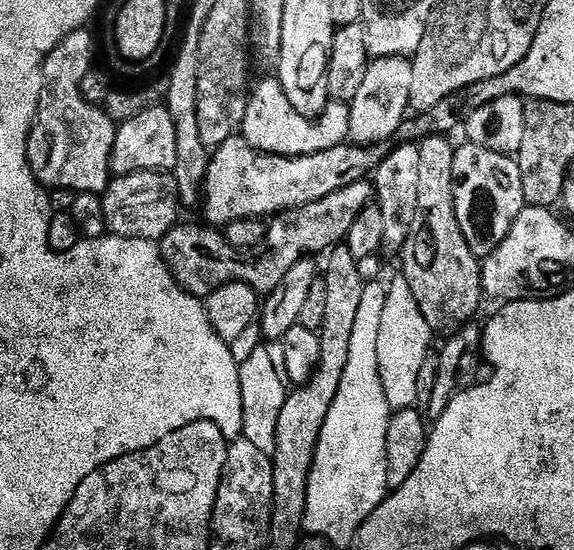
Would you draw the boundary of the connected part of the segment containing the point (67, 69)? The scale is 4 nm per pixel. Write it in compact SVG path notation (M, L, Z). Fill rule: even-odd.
M80 29L69 33L69 37L62 39L43 62L43 88L39 94L35 123L31 127L31 136L27 142L27 156L35 180L43 184L44 188L60 187L63 191L71 191L70 193L88 191L98 195L107 190L107 184L113 175L111 154L117 123L107 115L102 106L87 103L82 95L81 83L85 75L93 70L89 32L90 30Z

